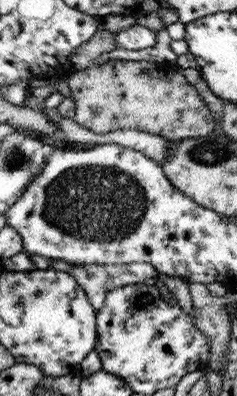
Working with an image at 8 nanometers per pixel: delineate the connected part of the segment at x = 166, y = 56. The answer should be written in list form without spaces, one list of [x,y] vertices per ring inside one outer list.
[[[166,28],[155,31],[156,44],[150,48],[142,48],[142,50],[124,50],[124,48],[116,48],[110,52],[104,52],[94,61],[96,65],[102,64],[108,60],[132,60],[132,61],[149,61],[156,63],[164,63],[167,66],[175,62],[177,55],[170,48],[172,39],[170,38]]]

